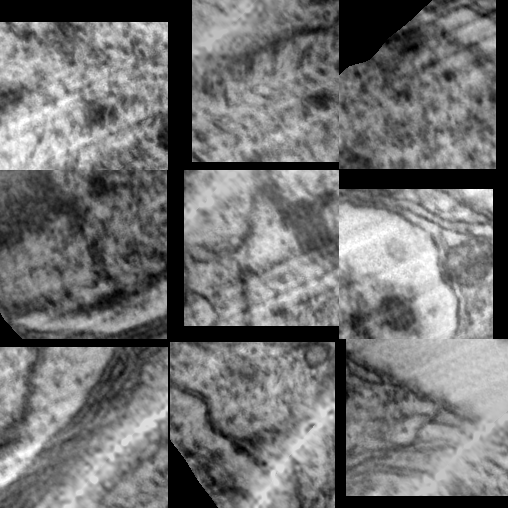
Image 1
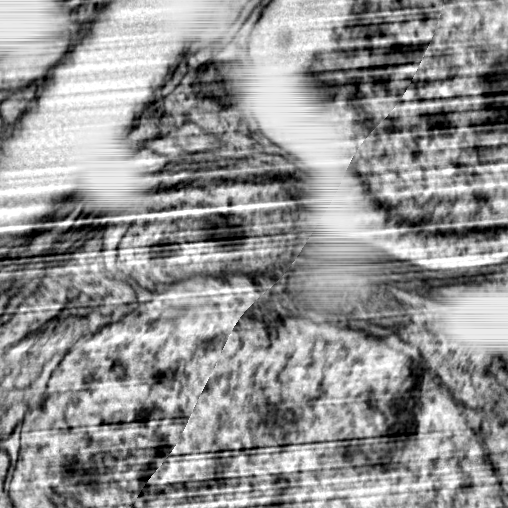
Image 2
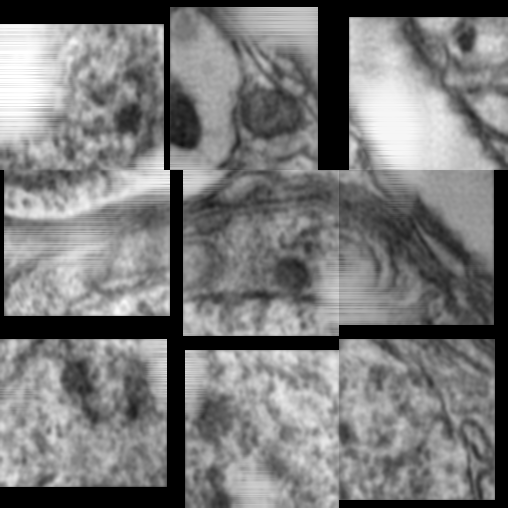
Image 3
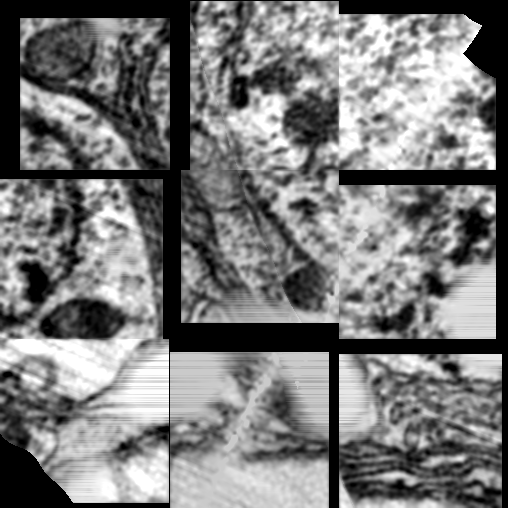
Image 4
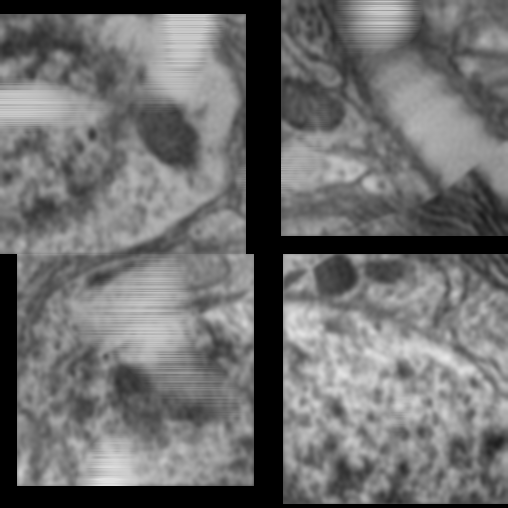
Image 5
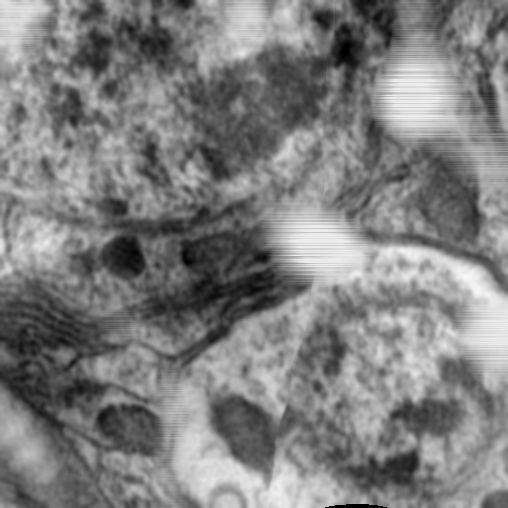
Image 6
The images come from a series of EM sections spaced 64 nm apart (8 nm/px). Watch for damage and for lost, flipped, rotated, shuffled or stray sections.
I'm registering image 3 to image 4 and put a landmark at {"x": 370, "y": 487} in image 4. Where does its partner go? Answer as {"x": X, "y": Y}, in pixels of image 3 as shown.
{"x": 437, "y": 237}

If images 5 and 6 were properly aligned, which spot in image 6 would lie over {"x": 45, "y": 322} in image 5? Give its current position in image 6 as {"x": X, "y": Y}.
{"x": 365, "y": 156}

